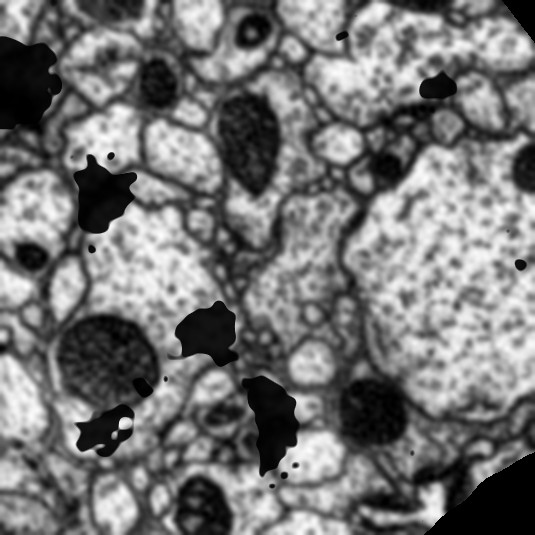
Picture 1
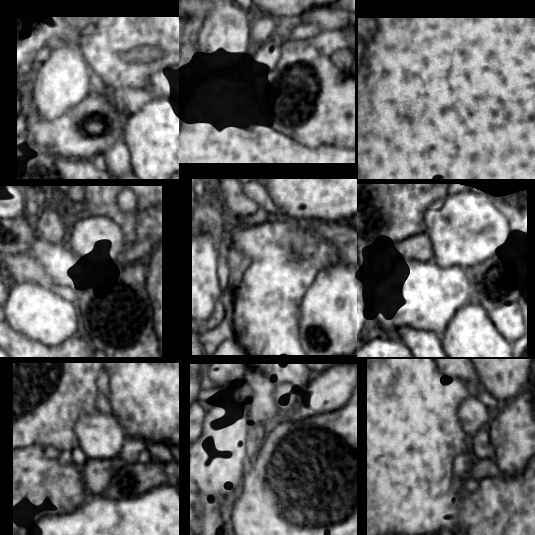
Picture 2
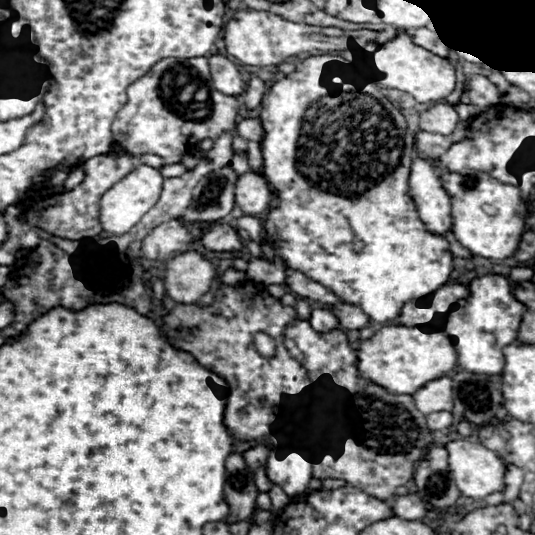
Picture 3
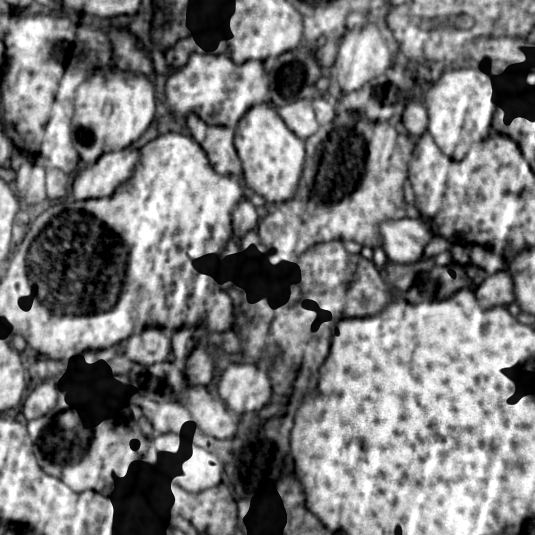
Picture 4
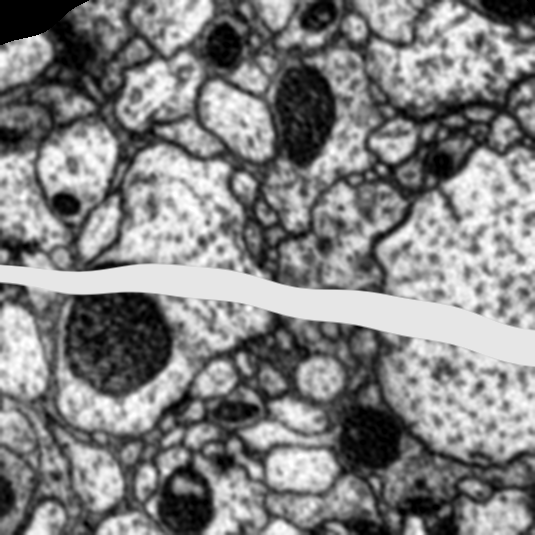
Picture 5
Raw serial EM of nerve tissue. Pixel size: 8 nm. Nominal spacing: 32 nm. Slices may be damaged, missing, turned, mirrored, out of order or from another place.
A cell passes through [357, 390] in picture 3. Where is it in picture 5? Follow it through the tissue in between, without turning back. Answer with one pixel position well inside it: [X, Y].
[322, 109]

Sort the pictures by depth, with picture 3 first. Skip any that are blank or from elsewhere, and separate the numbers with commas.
3, 4, 5, 2, 1

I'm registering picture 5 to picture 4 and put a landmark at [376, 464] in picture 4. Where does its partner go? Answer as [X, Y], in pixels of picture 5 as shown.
[472, 381]

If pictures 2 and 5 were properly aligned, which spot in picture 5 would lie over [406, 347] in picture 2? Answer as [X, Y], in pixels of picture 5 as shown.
[169, 142]

